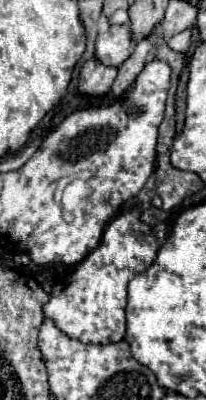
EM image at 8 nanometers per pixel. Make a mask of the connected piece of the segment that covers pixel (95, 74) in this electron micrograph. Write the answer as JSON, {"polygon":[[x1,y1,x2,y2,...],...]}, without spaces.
{"polygon":[[88,59,80,71,80,93,86,95,106,95,114,83,118,69,100,63,98,59]]}

